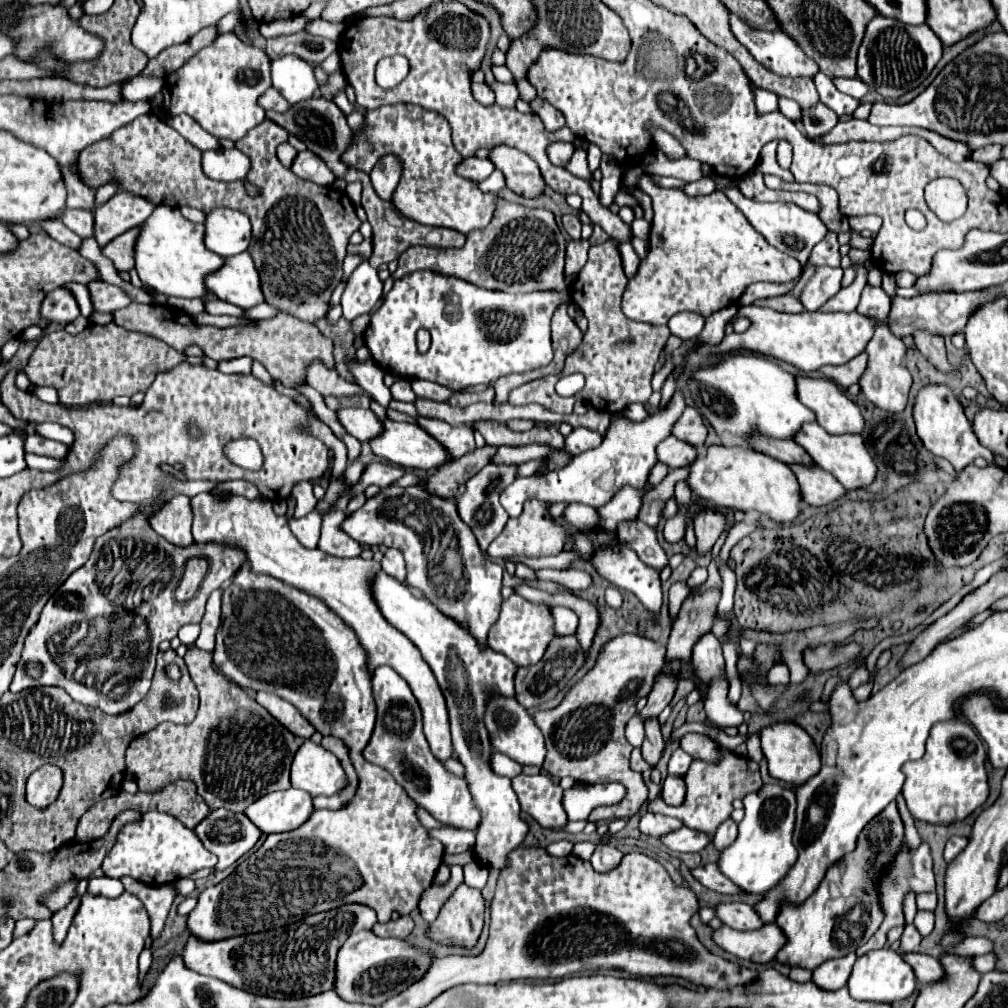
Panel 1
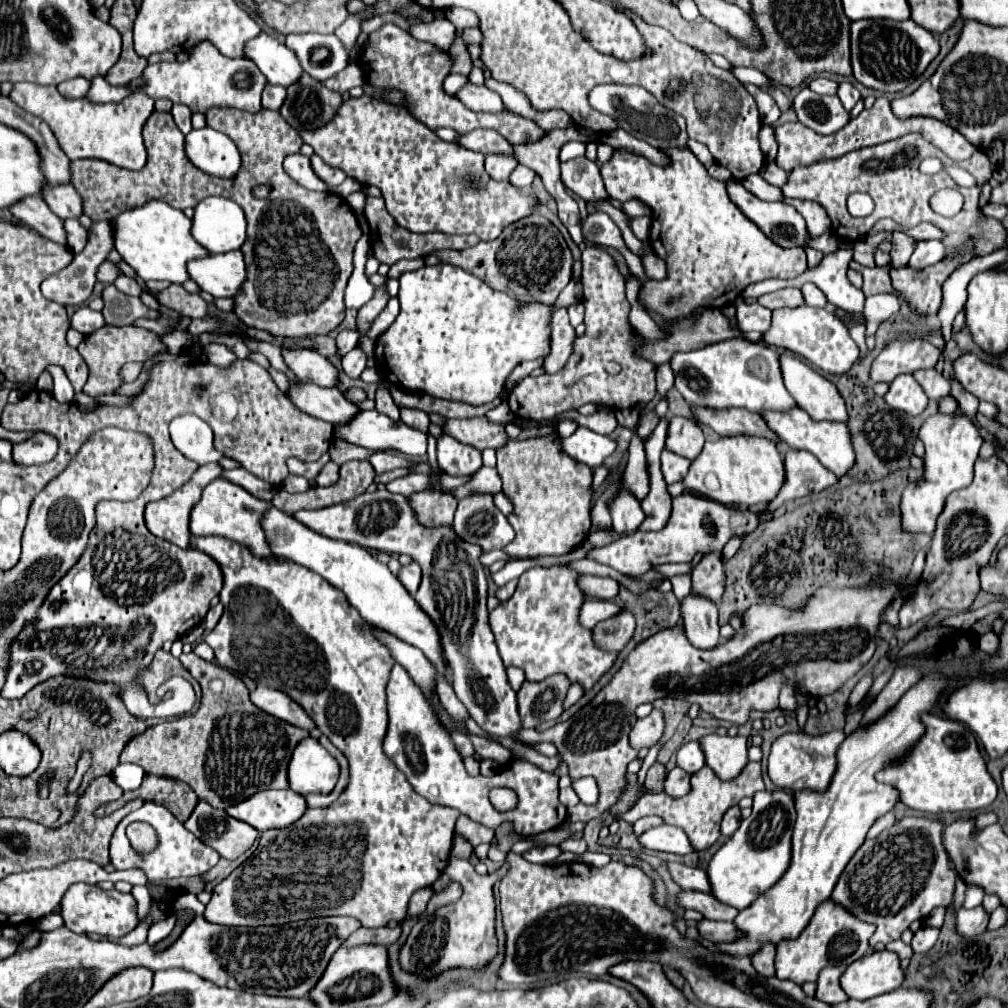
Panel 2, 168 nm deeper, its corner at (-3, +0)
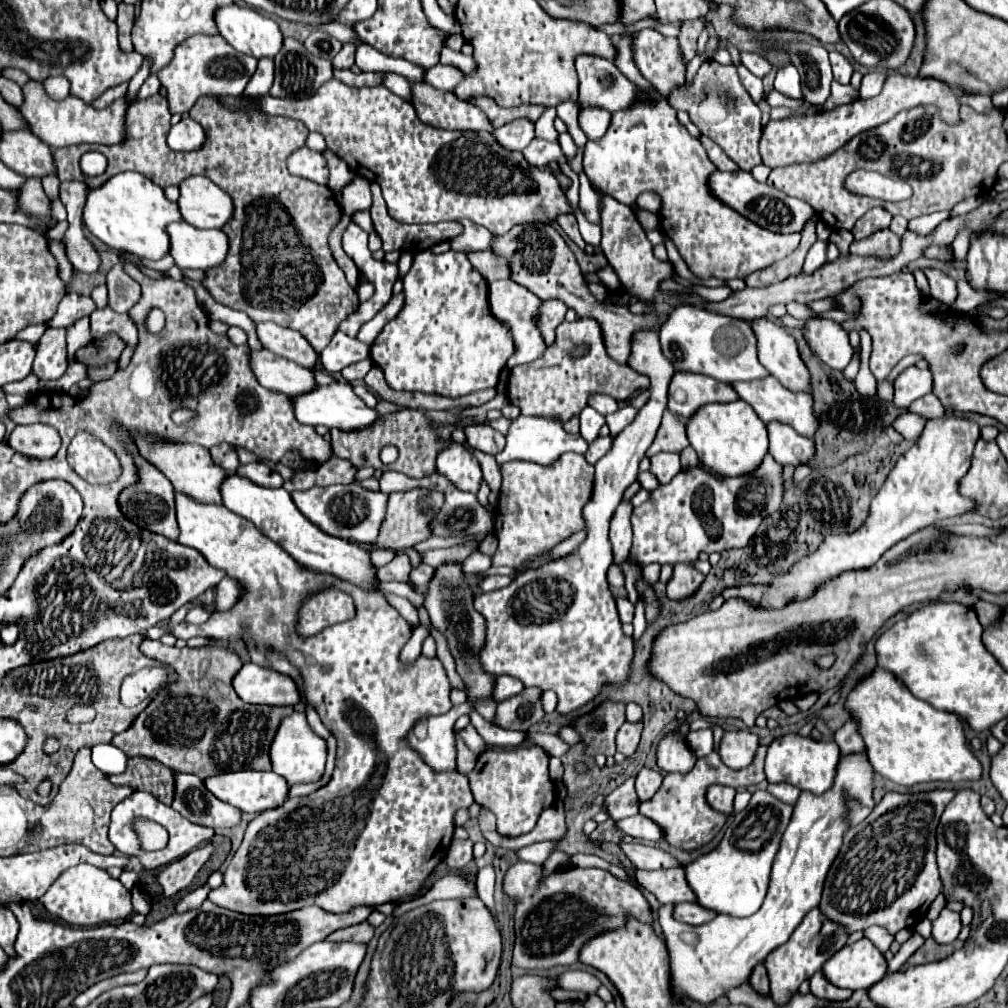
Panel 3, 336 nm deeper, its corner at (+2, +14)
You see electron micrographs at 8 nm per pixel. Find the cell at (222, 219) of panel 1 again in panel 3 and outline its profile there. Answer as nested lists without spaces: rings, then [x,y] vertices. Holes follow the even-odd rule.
[[[190,176],[180,184],[178,208],[182,218],[196,228],[222,228],[224,224],[228,224],[234,210],[230,196],[206,176]]]

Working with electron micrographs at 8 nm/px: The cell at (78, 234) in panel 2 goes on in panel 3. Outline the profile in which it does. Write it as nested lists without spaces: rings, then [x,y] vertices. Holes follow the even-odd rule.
[[[52,172],[52,174],[48,174],[48,176],[42,178],[44,192],[46,192],[46,196],[50,196],[50,198],[56,198],[56,196],[58,196],[58,184],[60,184],[60,180],[58,180],[58,174],[56,174],[56,172]]]

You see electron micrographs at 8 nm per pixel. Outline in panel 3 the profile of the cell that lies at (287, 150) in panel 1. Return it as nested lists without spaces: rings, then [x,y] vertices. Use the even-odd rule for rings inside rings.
[[[300,148],[288,158],[288,168],[292,174],[312,180],[316,184],[328,182],[328,162],[320,152]]]

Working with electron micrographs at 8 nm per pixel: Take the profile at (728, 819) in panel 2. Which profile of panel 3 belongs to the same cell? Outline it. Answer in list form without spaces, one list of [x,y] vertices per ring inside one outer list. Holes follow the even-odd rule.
[[[712,784],[712,786],[708,786],[708,790],[706,790],[706,800],[708,800],[708,804],[710,804],[714,810],[724,812],[724,814],[730,814],[730,812],[732,812],[734,794],[736,794],[736,790],[730,788],[730,786]]]

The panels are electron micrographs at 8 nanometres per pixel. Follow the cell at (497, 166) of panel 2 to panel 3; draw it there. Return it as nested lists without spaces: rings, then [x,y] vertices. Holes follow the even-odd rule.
[[[518,118],[518,120],[508,122],[502,128],[498,128],[494,132],[494,136],[504,148],[520,152],[534,140],[534,122],[526,120],[526,118]]]

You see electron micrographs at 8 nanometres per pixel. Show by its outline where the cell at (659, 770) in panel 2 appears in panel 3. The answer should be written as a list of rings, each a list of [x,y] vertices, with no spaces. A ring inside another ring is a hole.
[[[642,768],[640,774],[636,776],[636,794],[638,794],[638,800],[640,802],[650,800],[656,794],[656,790],[660,788],[660,784],[662,784],[662,774],[660,772]]]

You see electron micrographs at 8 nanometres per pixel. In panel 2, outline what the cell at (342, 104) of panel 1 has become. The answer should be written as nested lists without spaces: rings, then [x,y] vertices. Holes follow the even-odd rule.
[[[289,34],[285,46],[297,52],[303,70],[319,82],[335,76],[347,66],[347,52],[333,34]]]

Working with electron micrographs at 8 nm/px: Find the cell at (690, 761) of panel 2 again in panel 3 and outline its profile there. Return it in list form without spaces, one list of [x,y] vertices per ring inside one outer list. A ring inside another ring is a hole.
[[[706,728],[706,730],[698,730],[698,732],[688,732],[686,736],[686,742],[688,746],[692,748],[692,752],[702,758],[702,756],[708,756],[712,752],[712,746],[714,746],[714,738],[712,738],[712,728]]]

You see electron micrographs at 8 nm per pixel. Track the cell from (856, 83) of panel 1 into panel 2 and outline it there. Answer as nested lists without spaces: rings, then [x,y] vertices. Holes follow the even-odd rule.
[[[813,78],[811,82],[807,82],[807,86],[817,92],[817,94],[837,94],[837,88],[839,88],[839,82],[837,80],[831,80],[829,78]]]

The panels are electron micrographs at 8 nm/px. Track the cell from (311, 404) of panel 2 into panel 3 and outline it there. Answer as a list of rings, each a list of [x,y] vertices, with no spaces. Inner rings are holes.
[[[260,348],[250,352],[250,366],[256,380],[270,390],[282,392],[286,396],[300,396],[316,386],[312,370],[298,366],[274,352]]]

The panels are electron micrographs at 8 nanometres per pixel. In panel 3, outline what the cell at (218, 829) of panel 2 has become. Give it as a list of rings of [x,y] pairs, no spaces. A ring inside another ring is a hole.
[[[174,772],[174,776],[172,808],[184,818],[208,828],[232,828],[240,822],[240,812],[210,794],[198,776],[186,772]]]

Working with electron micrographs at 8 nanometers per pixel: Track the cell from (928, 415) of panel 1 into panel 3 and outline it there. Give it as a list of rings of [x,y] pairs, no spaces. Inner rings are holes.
[[[956,416],[930,420],[914,446],[904,452],[890,470],[884,486],[878,490],[878,496],[872,498],[866,522],[858,530],[826,536],[818,550],[794,562],[786,574],[774,578],[770,584],[734,586],[726,588],[722,596],[726,600],[742,598],[758,608],[782,608],[790,602],[802,602],[810,598],[810,594],[816,592],[818,586],[826,584],[832,578],[838,578],[838,574],[874,566],[886,550],[890,550],[896,542],[908,538],[910,534],[932,526],[938,520],[972,512],[976,506],[974,500],[962,496],[958,486],[962,476],[970,468],[972,450],[978,438],[980,428],[972,420]]]

